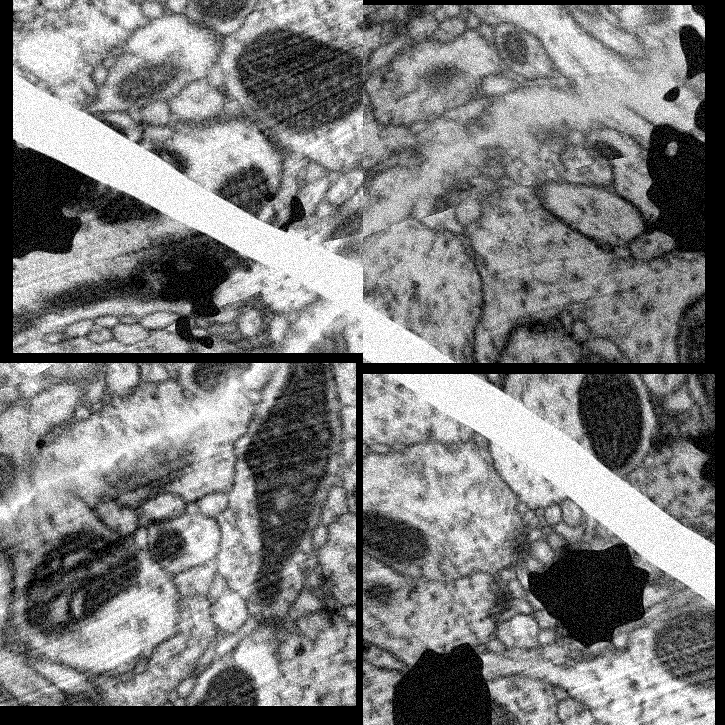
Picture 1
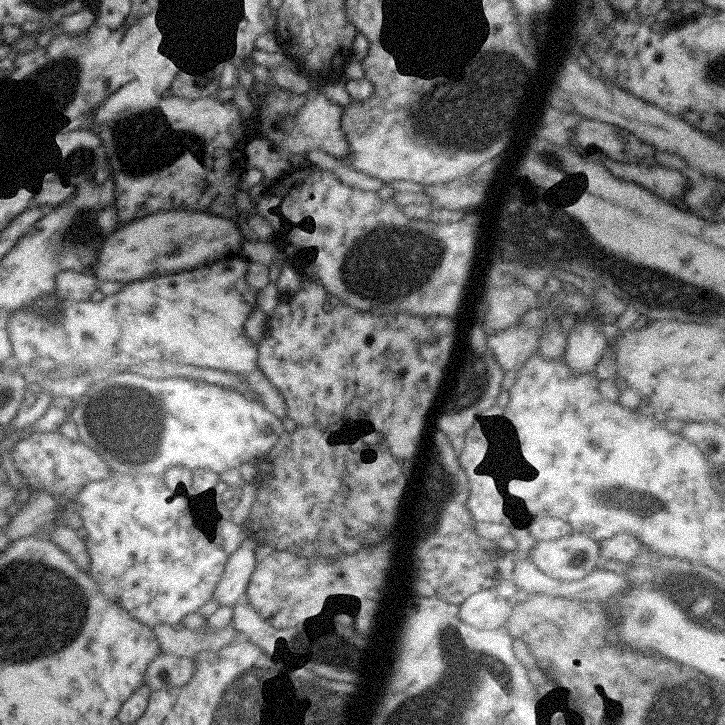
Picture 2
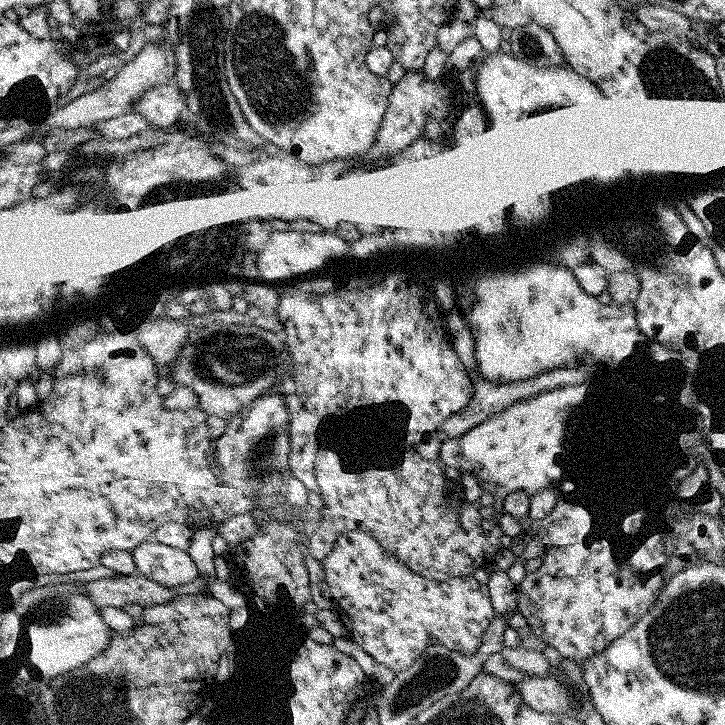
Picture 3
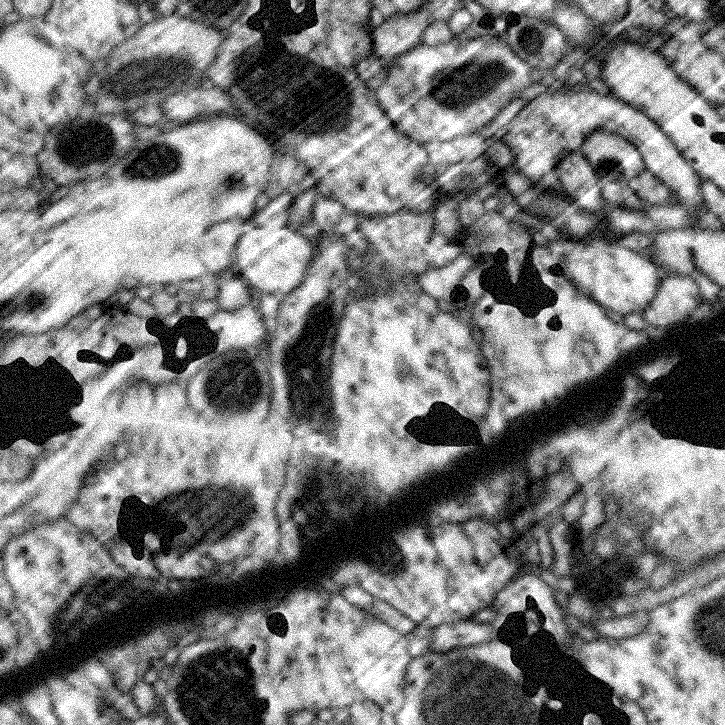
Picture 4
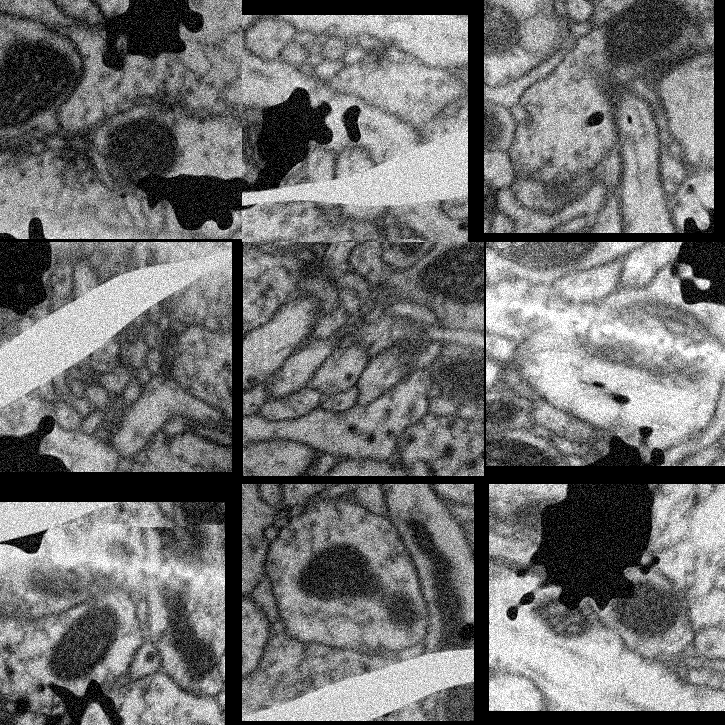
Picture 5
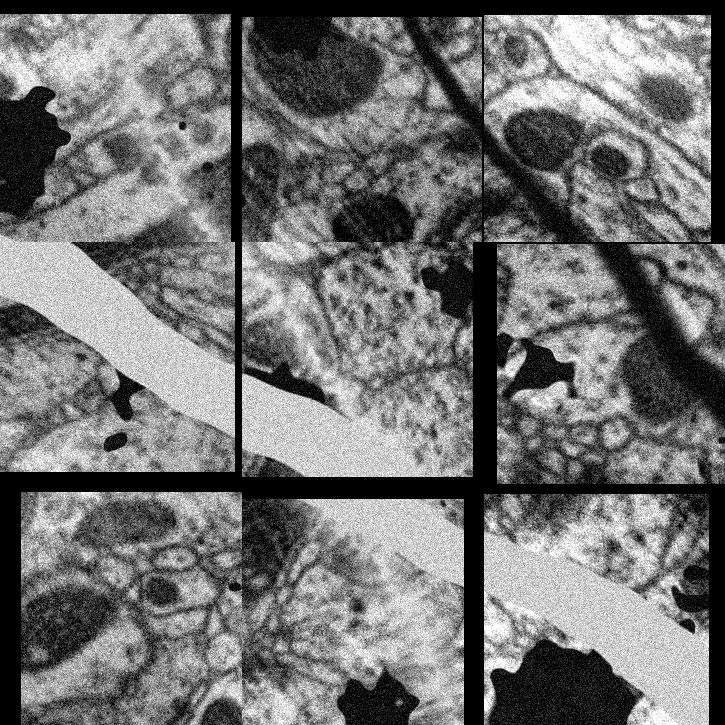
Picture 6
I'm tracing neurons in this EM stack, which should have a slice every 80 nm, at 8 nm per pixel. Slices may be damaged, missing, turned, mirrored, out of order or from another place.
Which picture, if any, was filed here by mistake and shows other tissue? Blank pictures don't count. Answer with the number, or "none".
none

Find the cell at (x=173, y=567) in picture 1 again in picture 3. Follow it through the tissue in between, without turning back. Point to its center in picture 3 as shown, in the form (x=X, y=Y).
(x=167, y=565)

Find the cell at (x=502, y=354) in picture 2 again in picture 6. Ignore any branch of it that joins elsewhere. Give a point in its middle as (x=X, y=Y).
(x=224, y=316)

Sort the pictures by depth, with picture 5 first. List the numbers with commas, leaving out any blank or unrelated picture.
5, 4, 1, 6, 2, 3

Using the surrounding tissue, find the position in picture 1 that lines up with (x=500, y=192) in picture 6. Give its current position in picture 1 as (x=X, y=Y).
(x=460, y=186)

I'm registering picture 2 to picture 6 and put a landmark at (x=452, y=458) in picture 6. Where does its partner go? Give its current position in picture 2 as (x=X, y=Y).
(x=287, y=513)

